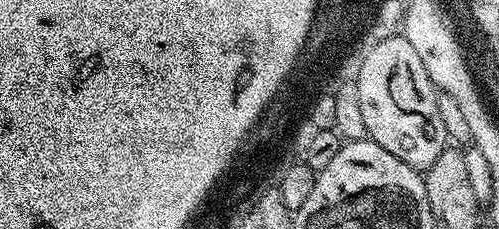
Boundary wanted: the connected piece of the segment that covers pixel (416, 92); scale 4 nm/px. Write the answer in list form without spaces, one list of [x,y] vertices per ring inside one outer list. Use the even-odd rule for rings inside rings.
[[[390,40],[383,48],[378,48],[374,56],[366,59],[364,73],[360,74],[360,111],[364,117],[366,135],[375,140],[388,154],[396,154],[400,162],[419,170],[425,170],[440,158],[442,151],[448,147],[448,139],[443,119],[440,118],[437,106],[438,92],[434,83],[428,78],[428,70],[424,70],[424,62],[412,50],[407,40]]]

